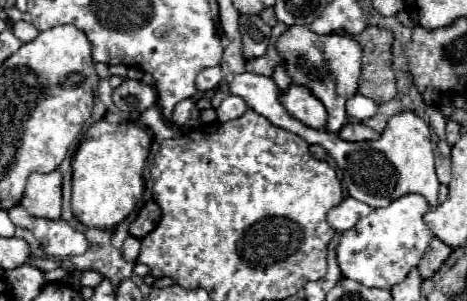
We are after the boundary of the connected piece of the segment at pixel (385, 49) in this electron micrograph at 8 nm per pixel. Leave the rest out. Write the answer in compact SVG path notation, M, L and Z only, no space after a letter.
M367 26L355 36L355 40L363 48L359 94L371 98L375 104L391 102L397 96L393 72L393 32L379 26Z

